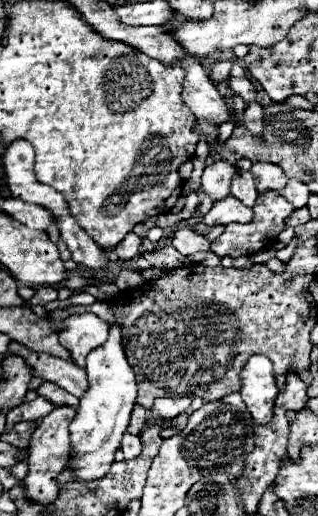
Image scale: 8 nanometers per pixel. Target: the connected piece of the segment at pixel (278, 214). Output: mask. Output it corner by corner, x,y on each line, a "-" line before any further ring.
265,191
257,197
257,203
253,205
253,221
251,223
229,223
225,227
225,233
221,237
217,237
213,243
211,243
211,251
217,253
219,257
223,255
231,255
231,257
241,257
241,255
251,255
255,251
261,251
261,249
269,249
277,235
285,229
285,219
291,215
293,207
291,203
287,203
287,199
283,199
283,195
275,193
275,191

